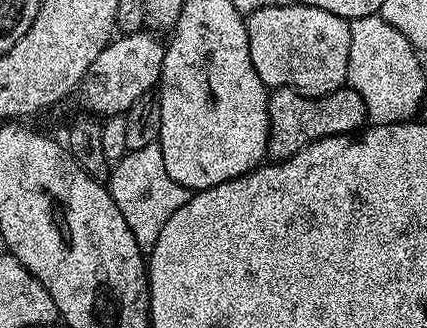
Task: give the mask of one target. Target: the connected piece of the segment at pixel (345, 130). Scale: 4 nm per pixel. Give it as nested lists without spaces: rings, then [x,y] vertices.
[[[286,86],[276,87],[269,95],[268,157],[273,160],[290,158],[315,140],[336,134],[352,134],[362,129],[366,122],[363,98],[353,89],[342,88],[322,98],[309,98]]]

